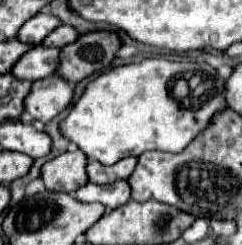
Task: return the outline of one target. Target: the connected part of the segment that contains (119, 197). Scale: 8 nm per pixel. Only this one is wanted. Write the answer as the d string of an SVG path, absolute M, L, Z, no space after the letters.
M115 181L113 185L93 185L87 183L77 191L77 199L91 203L91 201L99 201L107 207L107 211L117 209L121 205L125 205L131 199L131 189L129 189L129 181Z

